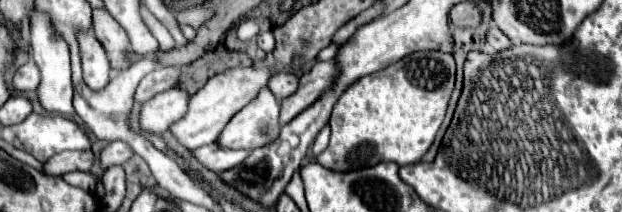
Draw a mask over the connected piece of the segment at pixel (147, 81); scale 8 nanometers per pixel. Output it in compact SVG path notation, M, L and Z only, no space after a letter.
M158 67L156 71L148 73L140 81L136 95L134 95L134 101L144 103L146 99L152 99L156 93L162 93L162 91L174 87L178 81L178 75L180 75L178 67Z

